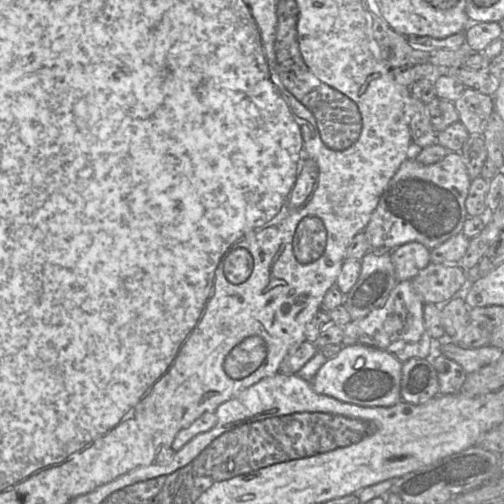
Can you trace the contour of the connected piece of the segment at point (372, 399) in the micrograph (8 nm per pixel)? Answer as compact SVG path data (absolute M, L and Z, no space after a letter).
M362 344L344 345L336 357L328 359L310 382L313 390L342 402L359 406L393 406L401 399L403 363L393 354Z

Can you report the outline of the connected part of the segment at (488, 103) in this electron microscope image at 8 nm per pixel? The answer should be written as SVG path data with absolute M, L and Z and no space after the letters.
M466 87L453 103L459 114L459 121L468 132L482 135L489 117L494 112L493 96Z

